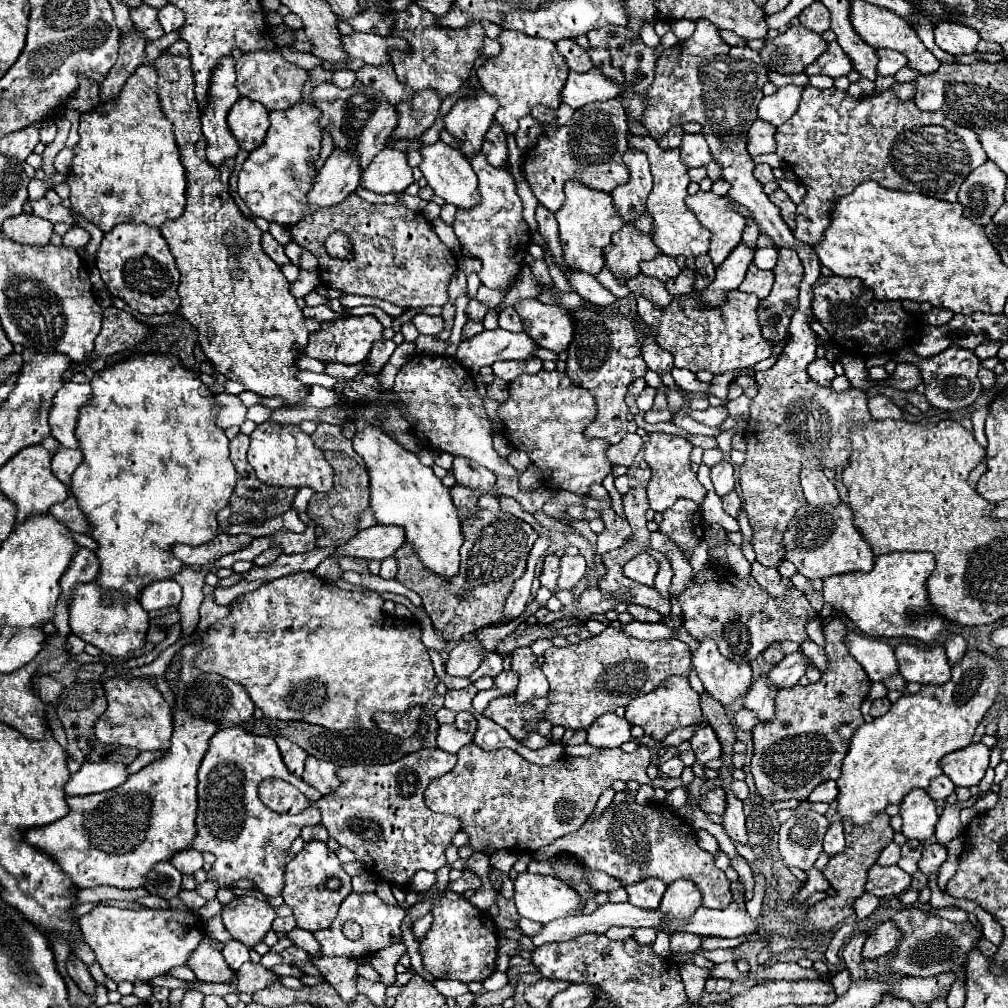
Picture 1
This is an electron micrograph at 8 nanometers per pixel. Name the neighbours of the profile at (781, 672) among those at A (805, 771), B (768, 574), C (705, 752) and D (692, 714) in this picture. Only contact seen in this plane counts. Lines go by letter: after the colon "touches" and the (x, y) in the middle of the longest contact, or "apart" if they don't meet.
A: touches (788, 687)
B: apart
C: apart
D: apart

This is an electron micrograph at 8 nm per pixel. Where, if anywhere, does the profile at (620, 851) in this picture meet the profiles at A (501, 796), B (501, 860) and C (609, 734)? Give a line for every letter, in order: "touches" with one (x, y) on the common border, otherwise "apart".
A: touches (561, 836)
B: apart
C: apart

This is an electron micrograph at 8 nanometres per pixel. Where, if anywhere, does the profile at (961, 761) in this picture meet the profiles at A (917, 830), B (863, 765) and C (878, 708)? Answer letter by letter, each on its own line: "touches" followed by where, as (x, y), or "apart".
A: apart
B: touches (951, 752)
C: apart

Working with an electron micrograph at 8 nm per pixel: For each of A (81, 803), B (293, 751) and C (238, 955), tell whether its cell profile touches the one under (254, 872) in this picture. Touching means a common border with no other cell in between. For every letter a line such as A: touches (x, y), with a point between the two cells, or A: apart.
A: touches (197, 784)
B: touches (284, 761)
C: apart

